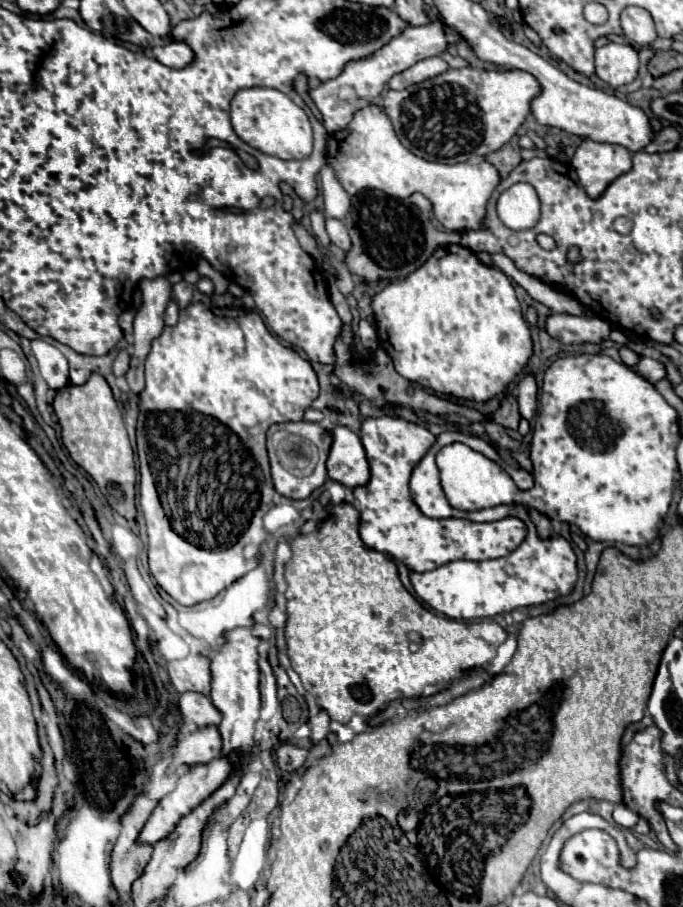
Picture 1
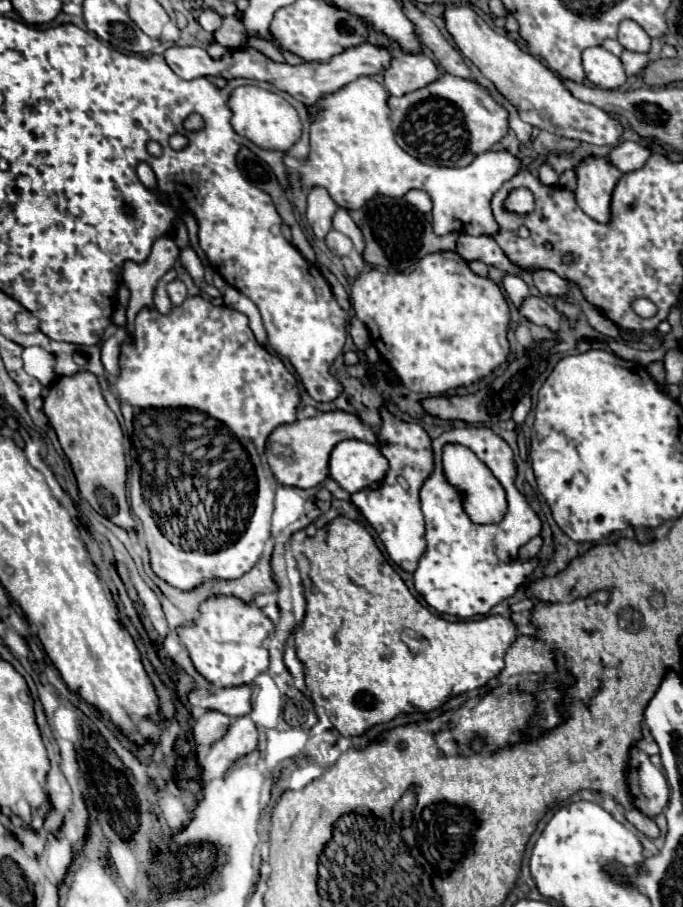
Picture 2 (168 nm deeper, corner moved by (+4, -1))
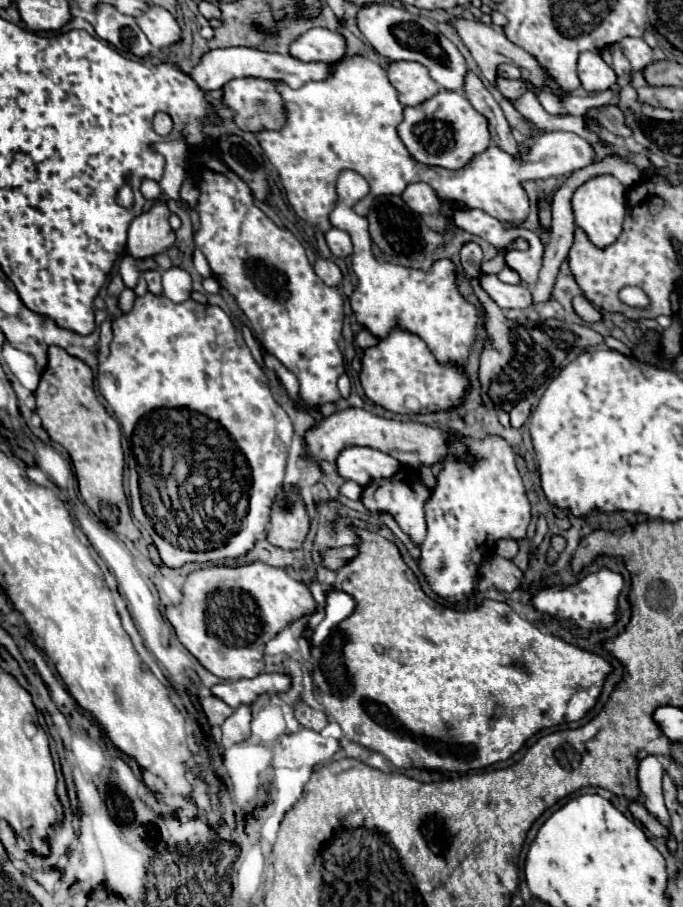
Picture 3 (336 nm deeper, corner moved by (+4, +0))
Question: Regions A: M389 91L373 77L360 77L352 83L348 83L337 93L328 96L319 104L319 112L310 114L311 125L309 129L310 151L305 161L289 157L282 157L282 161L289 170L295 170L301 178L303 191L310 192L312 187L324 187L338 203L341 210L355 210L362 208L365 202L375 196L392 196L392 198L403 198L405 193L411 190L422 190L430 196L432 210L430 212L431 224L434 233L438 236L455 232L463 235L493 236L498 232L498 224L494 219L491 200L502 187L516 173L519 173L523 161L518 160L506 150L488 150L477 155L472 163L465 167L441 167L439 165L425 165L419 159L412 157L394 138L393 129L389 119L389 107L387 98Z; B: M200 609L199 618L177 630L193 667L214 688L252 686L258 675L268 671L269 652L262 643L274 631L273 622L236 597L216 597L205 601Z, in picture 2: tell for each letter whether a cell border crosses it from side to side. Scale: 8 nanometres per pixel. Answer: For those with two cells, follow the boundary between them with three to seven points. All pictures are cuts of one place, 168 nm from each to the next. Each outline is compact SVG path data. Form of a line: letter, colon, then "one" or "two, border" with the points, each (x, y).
A: one
B: one

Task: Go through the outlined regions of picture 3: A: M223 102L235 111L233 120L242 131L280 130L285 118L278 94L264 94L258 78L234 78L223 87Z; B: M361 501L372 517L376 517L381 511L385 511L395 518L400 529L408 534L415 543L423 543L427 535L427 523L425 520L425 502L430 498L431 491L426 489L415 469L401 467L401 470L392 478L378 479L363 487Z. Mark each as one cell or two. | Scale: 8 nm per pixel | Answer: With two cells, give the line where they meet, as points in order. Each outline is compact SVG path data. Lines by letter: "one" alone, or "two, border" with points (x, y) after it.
A: one
B: one

